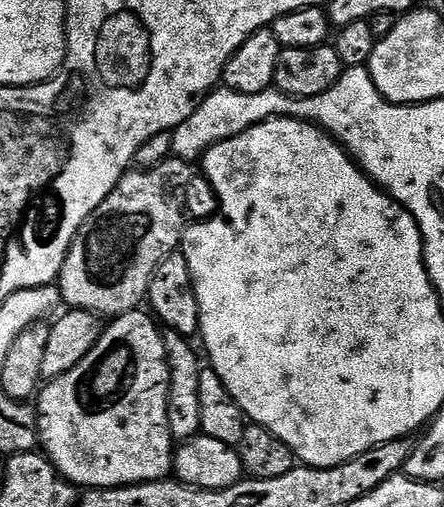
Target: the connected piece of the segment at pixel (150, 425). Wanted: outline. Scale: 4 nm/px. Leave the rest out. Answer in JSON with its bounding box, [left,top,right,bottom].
[35,310,174,489]

